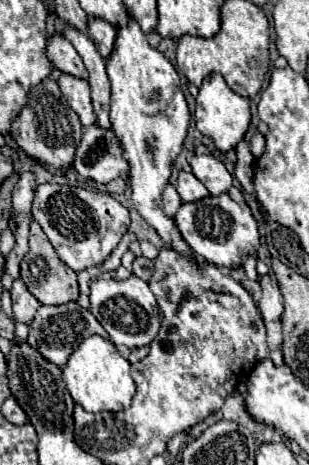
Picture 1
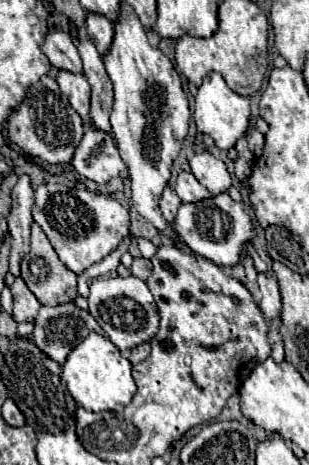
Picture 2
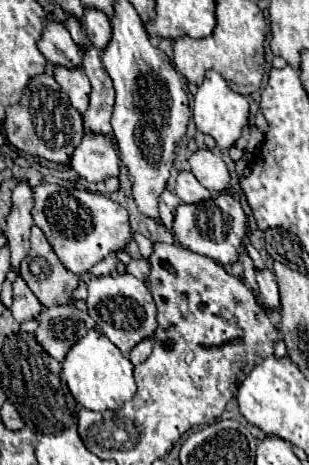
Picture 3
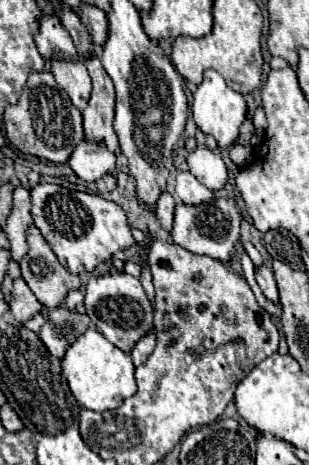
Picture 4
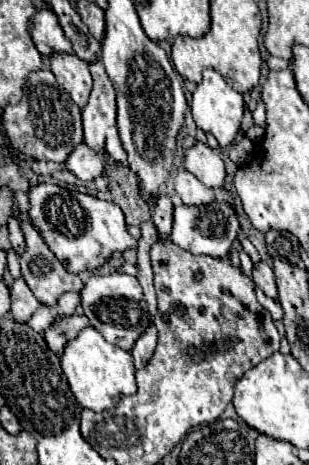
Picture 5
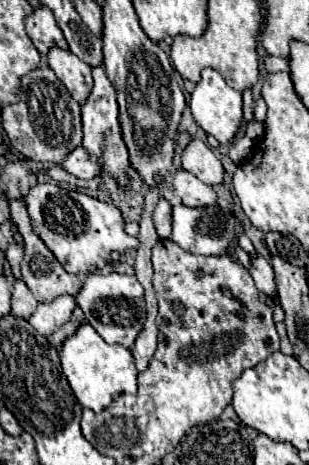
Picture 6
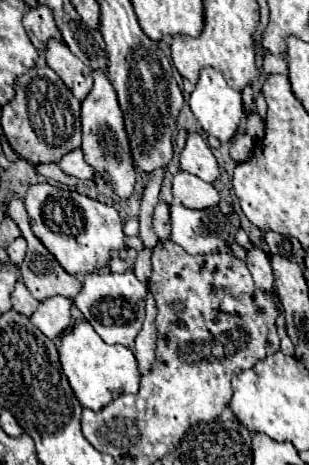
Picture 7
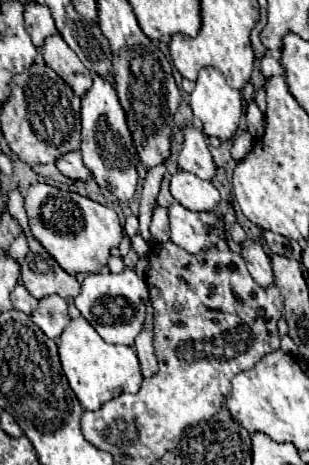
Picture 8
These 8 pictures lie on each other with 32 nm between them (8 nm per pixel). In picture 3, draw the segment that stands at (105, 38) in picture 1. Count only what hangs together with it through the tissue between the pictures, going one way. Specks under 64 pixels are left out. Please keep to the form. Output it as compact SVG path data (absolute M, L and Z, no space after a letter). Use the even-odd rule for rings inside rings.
M86 8L84 10L84 28L86 28L88 40L102 52L108 46L108 40L112 38L110 18L100 10Z

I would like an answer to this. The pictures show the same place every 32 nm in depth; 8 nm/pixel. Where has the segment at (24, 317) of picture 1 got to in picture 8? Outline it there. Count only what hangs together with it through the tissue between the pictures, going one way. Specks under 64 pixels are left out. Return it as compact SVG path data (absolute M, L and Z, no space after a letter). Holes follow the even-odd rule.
M18 282L12 292L12 306L24 314L32 314L38 306L38 300L24 288L24 284Z

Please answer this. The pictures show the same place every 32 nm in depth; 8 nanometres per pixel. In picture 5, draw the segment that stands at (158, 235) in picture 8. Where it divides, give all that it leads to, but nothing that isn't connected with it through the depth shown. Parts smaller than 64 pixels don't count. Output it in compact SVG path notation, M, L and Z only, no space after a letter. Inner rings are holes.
M166 194L158 196L152 214L154 214L154 224L158 226L158 232L162 232L162 234L172 232L172 208L174 206L172 206L170 196L166 196Z

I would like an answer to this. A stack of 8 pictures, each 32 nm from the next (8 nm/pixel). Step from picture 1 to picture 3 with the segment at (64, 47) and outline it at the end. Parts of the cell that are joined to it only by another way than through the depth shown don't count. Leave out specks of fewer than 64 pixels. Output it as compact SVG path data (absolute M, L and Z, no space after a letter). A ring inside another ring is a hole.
M46 22L46 28L38 40L38 48L54 66L78 68L82 64L78 46L60 22Z

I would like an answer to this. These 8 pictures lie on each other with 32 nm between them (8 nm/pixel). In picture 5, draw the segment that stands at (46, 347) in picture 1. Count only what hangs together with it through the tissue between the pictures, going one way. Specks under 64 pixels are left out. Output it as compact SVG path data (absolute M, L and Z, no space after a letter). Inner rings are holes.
M78 314L62 316L62 318L56 318L50 328L44 330L44 340L46 340L48 348L52 348L52 352L56 352L56 356L60 356L64 352L66 344L70 340L74 340L78 336L78 332L84 330L86 326L88 326L86 316L78 316Z

